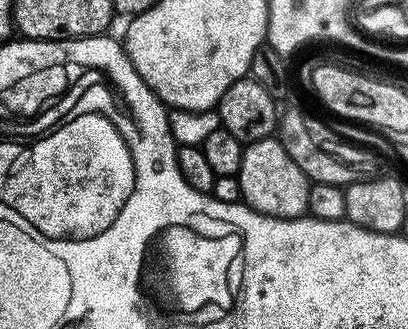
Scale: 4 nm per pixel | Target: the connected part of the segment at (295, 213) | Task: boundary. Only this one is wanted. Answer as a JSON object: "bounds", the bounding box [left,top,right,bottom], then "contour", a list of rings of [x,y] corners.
{"bounds":[240,138,310,220],"contour":[[[269,138],[247,145],[240,167],[242,200],[263,216],[275,216],[277,220],[294,220],[308,211],[308,189],[310,181],[302,170],[298,170],[294,158],[286,154],[279,139]]]}

